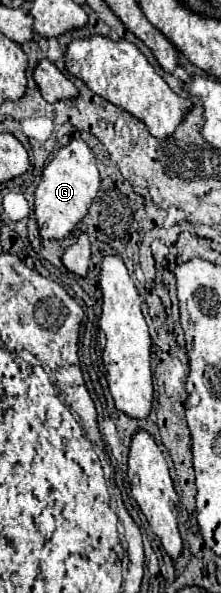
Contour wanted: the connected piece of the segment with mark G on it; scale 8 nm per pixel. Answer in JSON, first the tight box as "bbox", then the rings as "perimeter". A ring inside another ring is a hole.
{"bbox":[34,139,100,239],"perimeter":[[[72,139],[64,145],[56,157],[44,167],[42,179],[34,193],[34,215],[38,221],[40,235],[46,239],[64,239],[74,225],[86,215],[92,199],[98,193],[100,177],[96,157],[82,139]]]}

